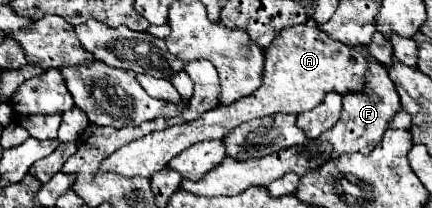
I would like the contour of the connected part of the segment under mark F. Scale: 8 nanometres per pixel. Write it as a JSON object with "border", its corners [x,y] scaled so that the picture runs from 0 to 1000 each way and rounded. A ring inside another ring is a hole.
{"border":[[[854,298],[850,423],[831,452],[794,462],[794,500],[799,500],[799,538],[789,548],[780,596],[766,625],[757,625],[752,644],[743,644],[734,673],[711,683],[725,702],[762,683],[766,692],[766,760],[785,760],[789,740],[808,740],[808,731],[854,740],[868,702],[877,702],[887,635],[900,615],[905,567],[914,567],[914,548],[924,548],[924,529],[928,529],[928,490],[924,490],[924,452],[914,433],[914,404],[905,394],[896,327],[877,298]]]}

